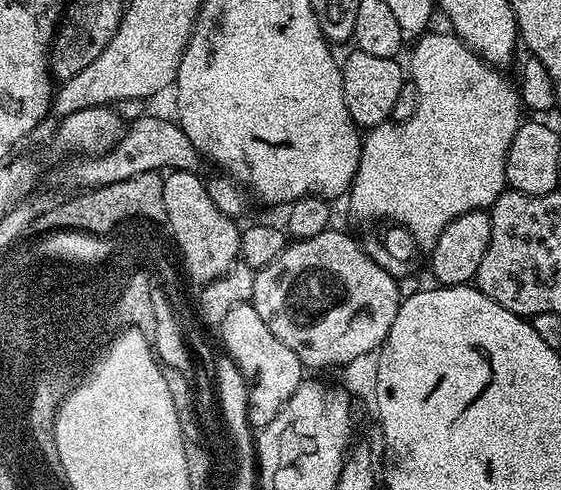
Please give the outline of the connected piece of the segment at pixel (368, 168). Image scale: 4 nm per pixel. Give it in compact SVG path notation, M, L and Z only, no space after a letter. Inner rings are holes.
M445 31L445 33L428 33L412 49L412 69L410 65L410 80L417 85L419 97L417 99L417 109L413 115L405 121L395 121L389 119L383 121L381 125L374 126L363 134L360 147L360 162L356 177L352 180L352 188L346 194L346 202L352 208L352 213L356 217L361 217L364 221L376 221L372 223L391 223L401 225L412 235L412 240L417 246L425 245L431 247L436 244L438 235L454 219L458 219L467 213L487 210L498 199L498 195L504 192L506 182L506 155L510 151L510 143L514 139L514 131L522 123L522 102L515 84L512 85L503 77L499 68L493 67L477 55L473 49L469 49L455 33Z

